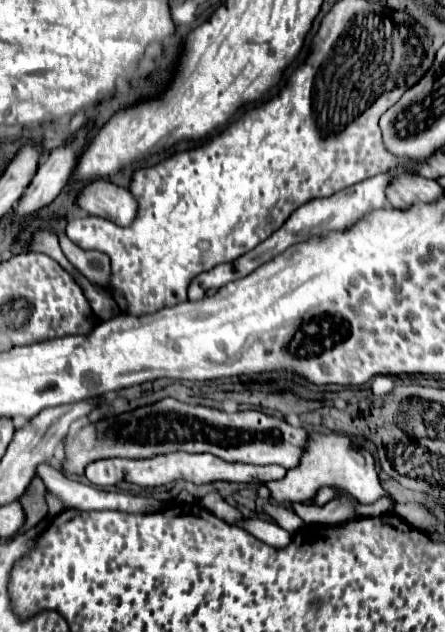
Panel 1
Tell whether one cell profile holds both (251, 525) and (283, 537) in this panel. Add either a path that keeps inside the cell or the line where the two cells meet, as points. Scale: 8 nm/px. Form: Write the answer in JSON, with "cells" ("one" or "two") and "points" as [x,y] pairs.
{"cells":"one","points":[[267,532]]}

